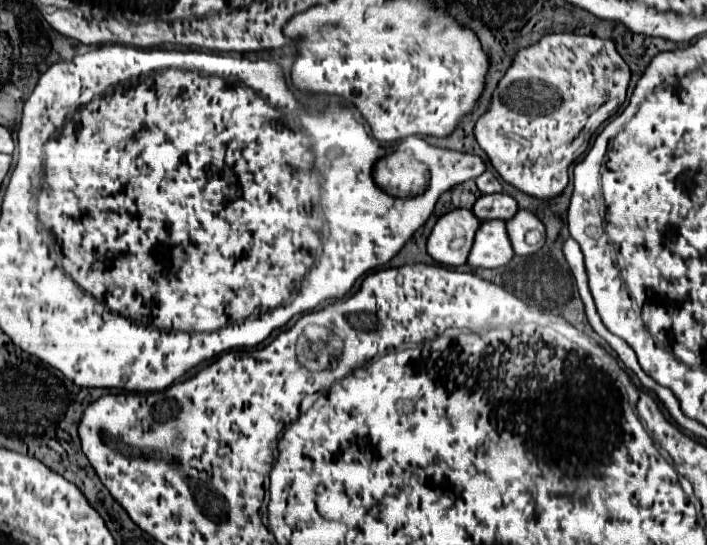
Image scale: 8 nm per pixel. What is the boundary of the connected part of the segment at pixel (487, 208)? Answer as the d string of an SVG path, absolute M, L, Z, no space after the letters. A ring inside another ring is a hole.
M491 194L491 196L481 196L475 206L473 212L481 218L481 220L491 220L491 218L503 218L509 220L515 216L515 212L519 210L517 202L507 196L507 194Z

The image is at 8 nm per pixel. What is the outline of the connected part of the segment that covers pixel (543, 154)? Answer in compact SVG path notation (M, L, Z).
M547 34L547 38L541 38L535 46L517 52L511 68L493 92L489 112L475 124L475 138L505 182L535 198L553 198L567 186L569 166L587 150L591 134L625 102L629 78L629 66L617 54L611 40L577 34Z

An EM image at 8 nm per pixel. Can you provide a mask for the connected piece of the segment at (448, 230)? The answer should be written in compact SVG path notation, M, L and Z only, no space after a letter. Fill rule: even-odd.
M451 210L441 216L427 240L427 252L433 260L447 266L461 266L473 248L481 220L471 210Z

